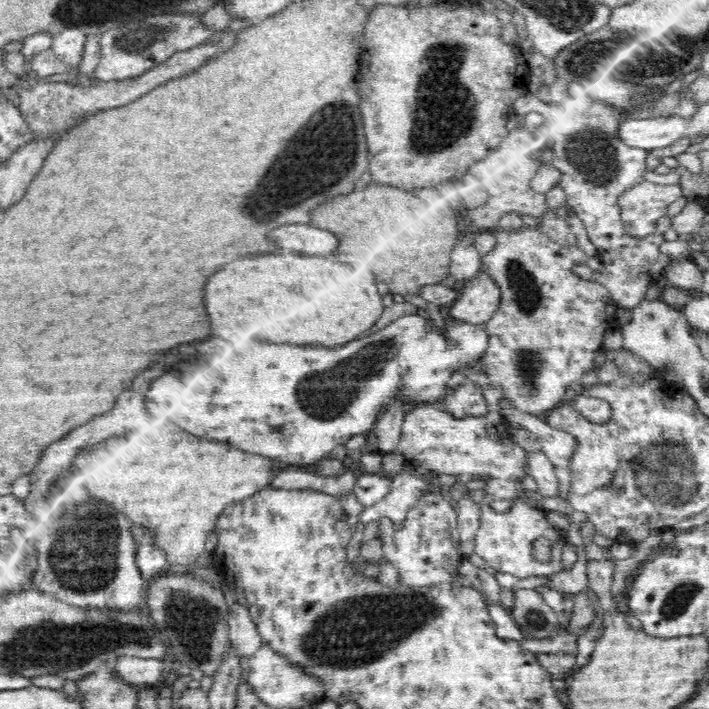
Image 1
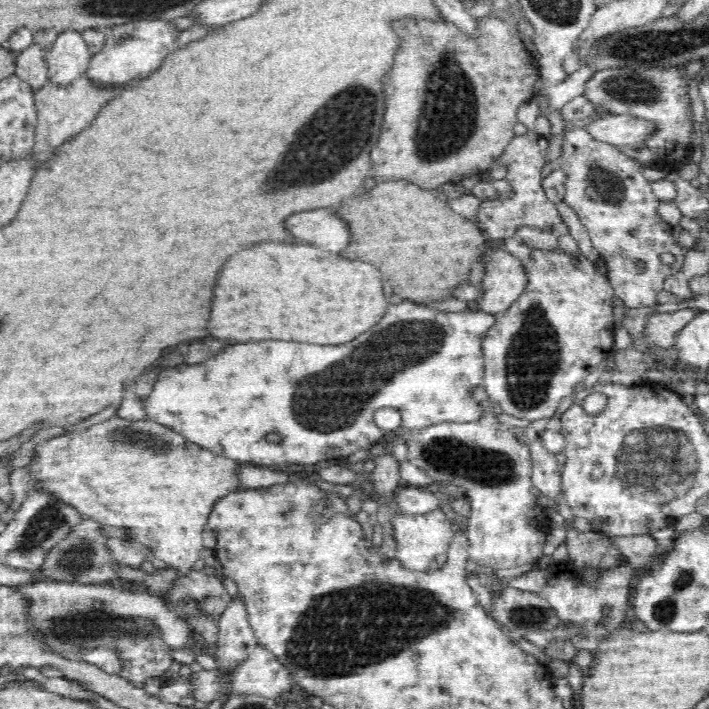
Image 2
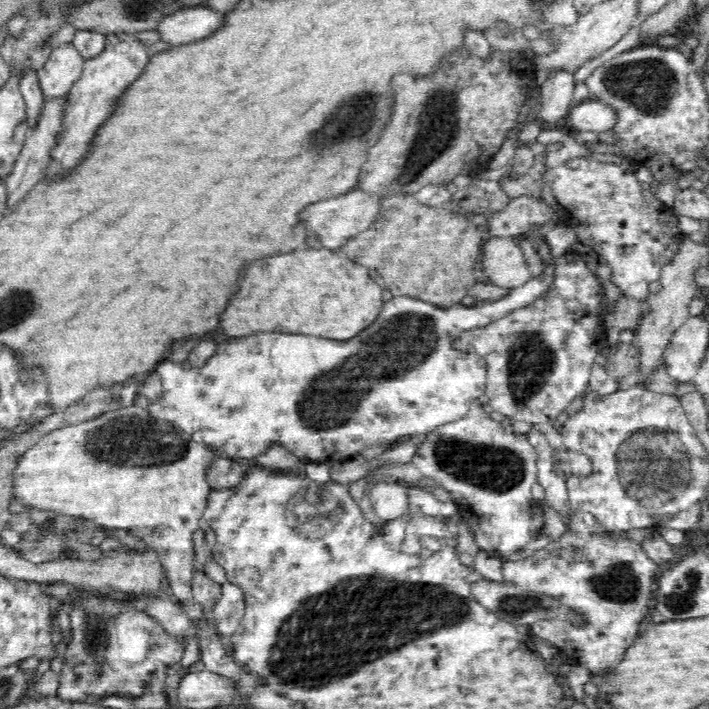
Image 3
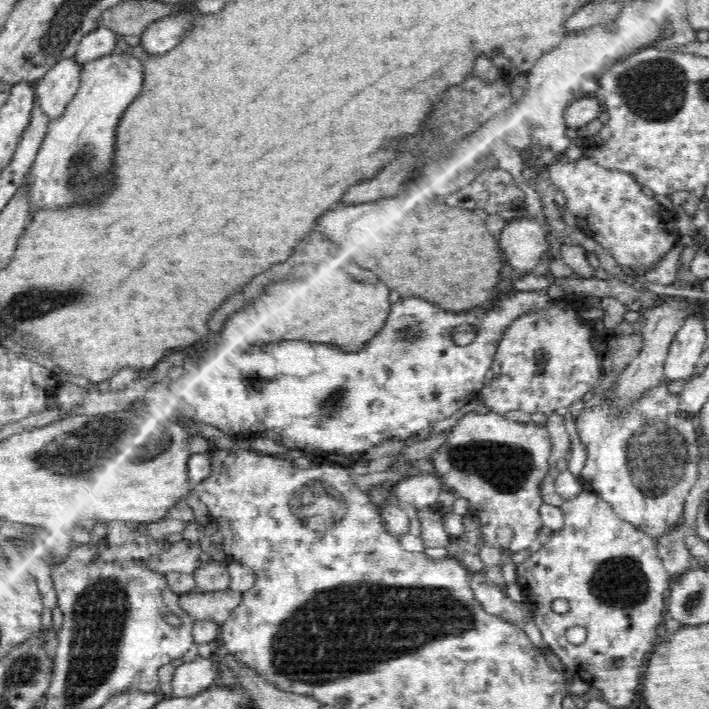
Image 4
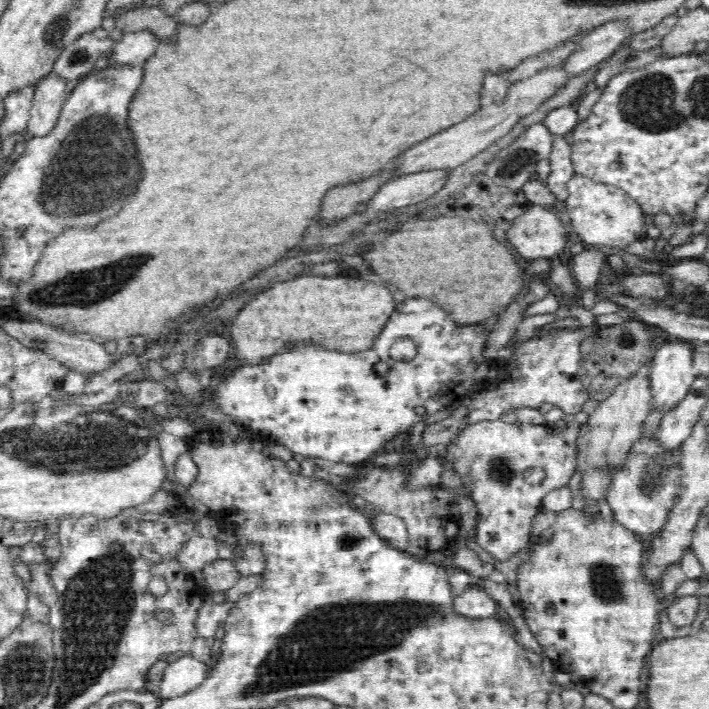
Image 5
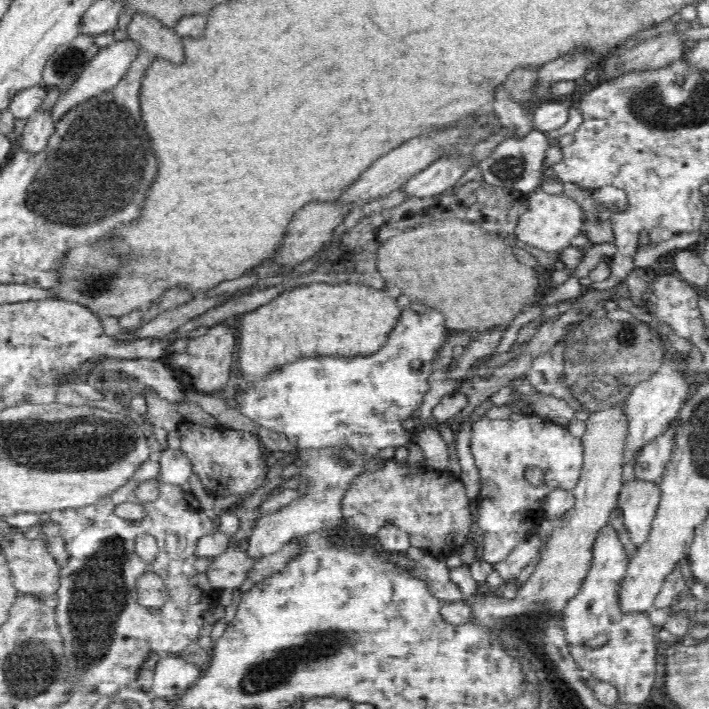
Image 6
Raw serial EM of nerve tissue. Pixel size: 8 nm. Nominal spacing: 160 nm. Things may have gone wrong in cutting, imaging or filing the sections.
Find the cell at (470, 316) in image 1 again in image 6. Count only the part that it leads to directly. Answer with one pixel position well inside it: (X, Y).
(552, 221)

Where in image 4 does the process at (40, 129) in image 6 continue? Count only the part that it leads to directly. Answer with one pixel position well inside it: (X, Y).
(56, 90)

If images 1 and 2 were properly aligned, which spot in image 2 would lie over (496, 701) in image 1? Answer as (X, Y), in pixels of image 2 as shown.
(488, 703)

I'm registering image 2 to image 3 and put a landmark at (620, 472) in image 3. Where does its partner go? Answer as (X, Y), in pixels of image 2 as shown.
(623, 471)

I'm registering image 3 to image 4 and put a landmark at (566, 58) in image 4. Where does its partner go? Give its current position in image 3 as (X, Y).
(566, 51)

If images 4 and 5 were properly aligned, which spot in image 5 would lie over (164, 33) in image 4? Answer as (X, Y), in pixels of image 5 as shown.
(161, 32)

